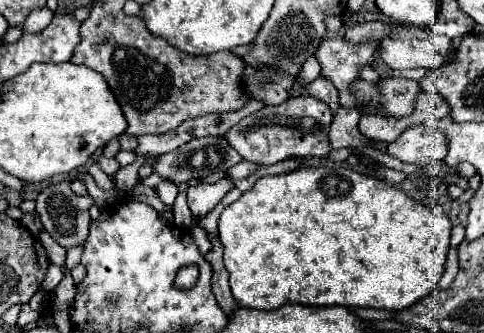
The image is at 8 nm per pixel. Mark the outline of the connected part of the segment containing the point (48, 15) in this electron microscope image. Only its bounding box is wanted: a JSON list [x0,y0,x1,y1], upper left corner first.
[23,7,53,33]

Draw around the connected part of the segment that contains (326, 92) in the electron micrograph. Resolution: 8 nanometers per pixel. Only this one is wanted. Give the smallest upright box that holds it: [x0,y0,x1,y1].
[305,77,339,115]

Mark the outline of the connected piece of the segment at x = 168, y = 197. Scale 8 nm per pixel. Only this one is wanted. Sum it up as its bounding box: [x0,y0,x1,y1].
[157,183,177,205]

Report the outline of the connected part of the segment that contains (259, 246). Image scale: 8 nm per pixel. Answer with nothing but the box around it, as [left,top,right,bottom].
[219,167,451,311]

